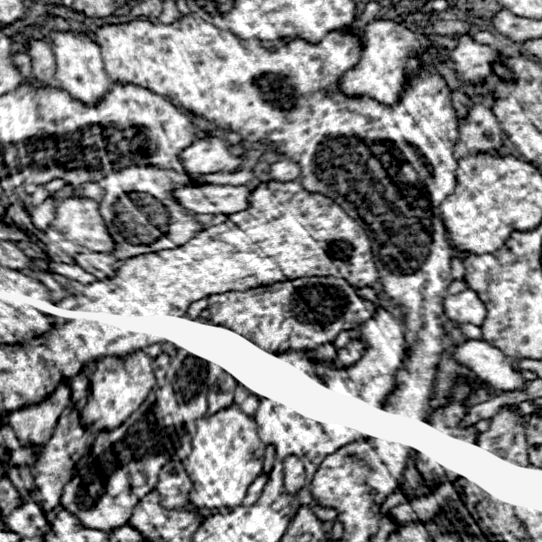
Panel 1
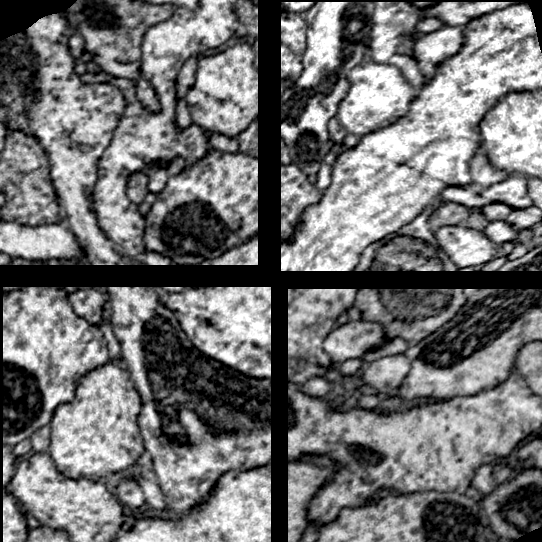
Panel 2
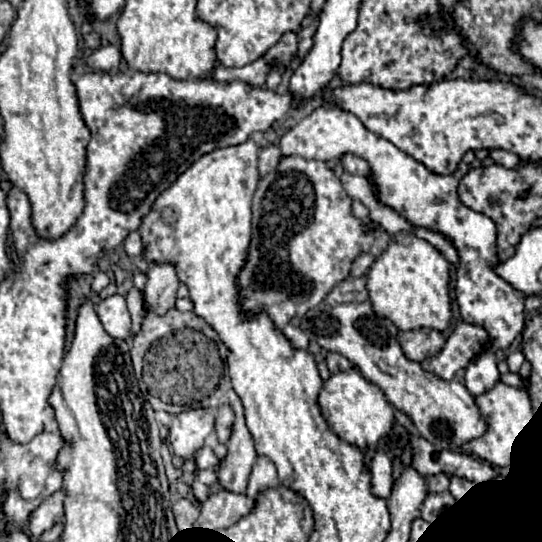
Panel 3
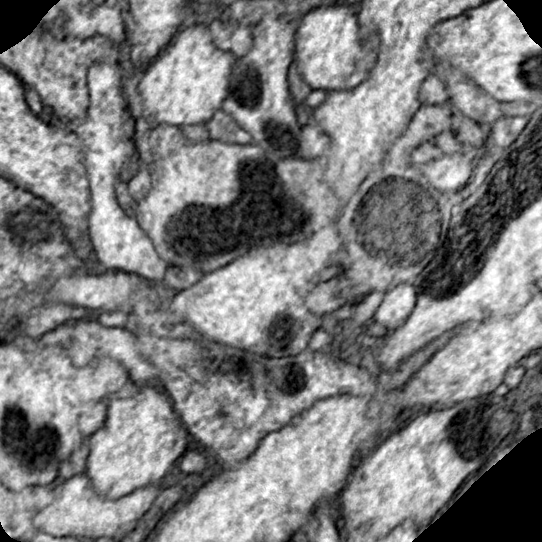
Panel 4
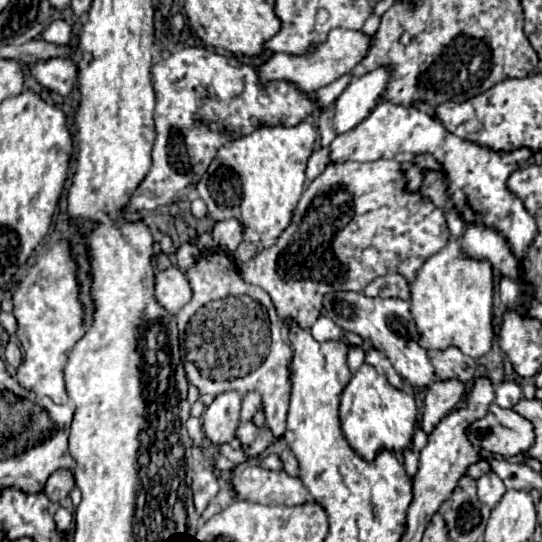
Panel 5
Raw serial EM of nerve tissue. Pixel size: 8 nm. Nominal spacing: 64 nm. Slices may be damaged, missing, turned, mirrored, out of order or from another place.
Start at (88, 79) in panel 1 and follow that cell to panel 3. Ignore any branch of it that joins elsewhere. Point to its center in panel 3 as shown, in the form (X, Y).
(25, 474)

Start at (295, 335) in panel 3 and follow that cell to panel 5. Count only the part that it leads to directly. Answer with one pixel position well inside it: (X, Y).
(323, 329)

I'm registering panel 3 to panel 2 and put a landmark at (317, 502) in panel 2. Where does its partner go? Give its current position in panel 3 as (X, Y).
(26, 197)

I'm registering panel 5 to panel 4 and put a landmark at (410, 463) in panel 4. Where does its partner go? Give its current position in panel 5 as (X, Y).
(21, 187)

